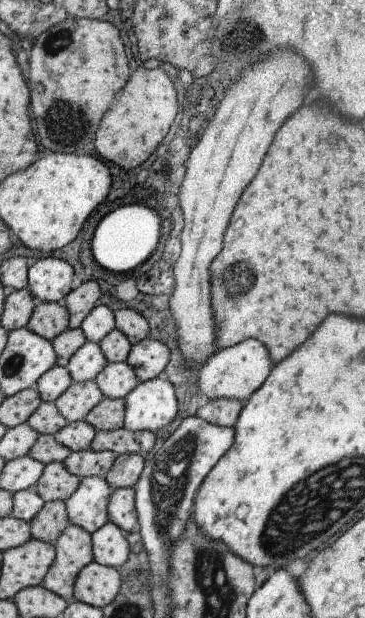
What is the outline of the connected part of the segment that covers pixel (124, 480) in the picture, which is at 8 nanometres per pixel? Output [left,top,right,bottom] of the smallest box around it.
[105,455,145,490]

